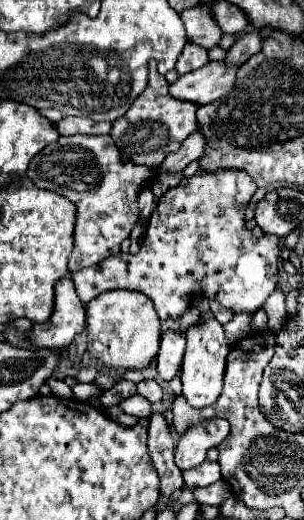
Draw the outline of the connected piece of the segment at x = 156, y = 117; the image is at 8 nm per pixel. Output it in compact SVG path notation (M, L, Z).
M154 59L148 63L148 69L150 73L146 89L138 95L138 99L130 105L130 109L118 121L112 123L110 137L114 139L118 151L126 155L132 163L156 169L166 159L166 153L178 151L180 143L198 129L196 125L198 105L190 105L168 95L168 83L164 75L156 71Z

